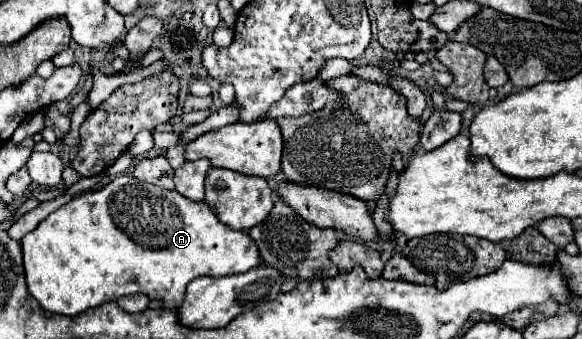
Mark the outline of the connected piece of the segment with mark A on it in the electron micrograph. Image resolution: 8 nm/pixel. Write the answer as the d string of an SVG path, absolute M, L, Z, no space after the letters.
M121 175L99 191L71 199L43 219L37 229L27 233L21 245L29 293L45 311L69 317L135 293L145 293L151 299L167 299L167 309L175 309L185 299L185 285L195 277L245 273L259 265L259 251L249 233L229 229L205 201L195 203L177 191L165 191L137 181L133 175Z

